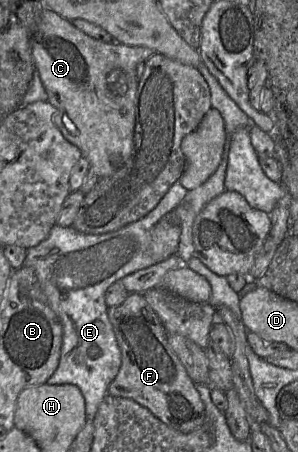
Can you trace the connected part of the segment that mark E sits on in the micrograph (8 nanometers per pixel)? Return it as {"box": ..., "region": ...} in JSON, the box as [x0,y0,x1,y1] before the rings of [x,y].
{"box":[23,181,187,420],"region":[[[179,181],[175,182],[145,217],[104,234],[84,234],[72,226],[55,224],[44,241],[27,249],[23,266],[33,269],[50,307],[63,327],[59,364],[46,384],[77,386],[85,399],[87,420],[94,420],[122,362],[108,317],[106,290],[126,275],[155,264],[149,250],[151,229],[181,203],[187,192]]]}

